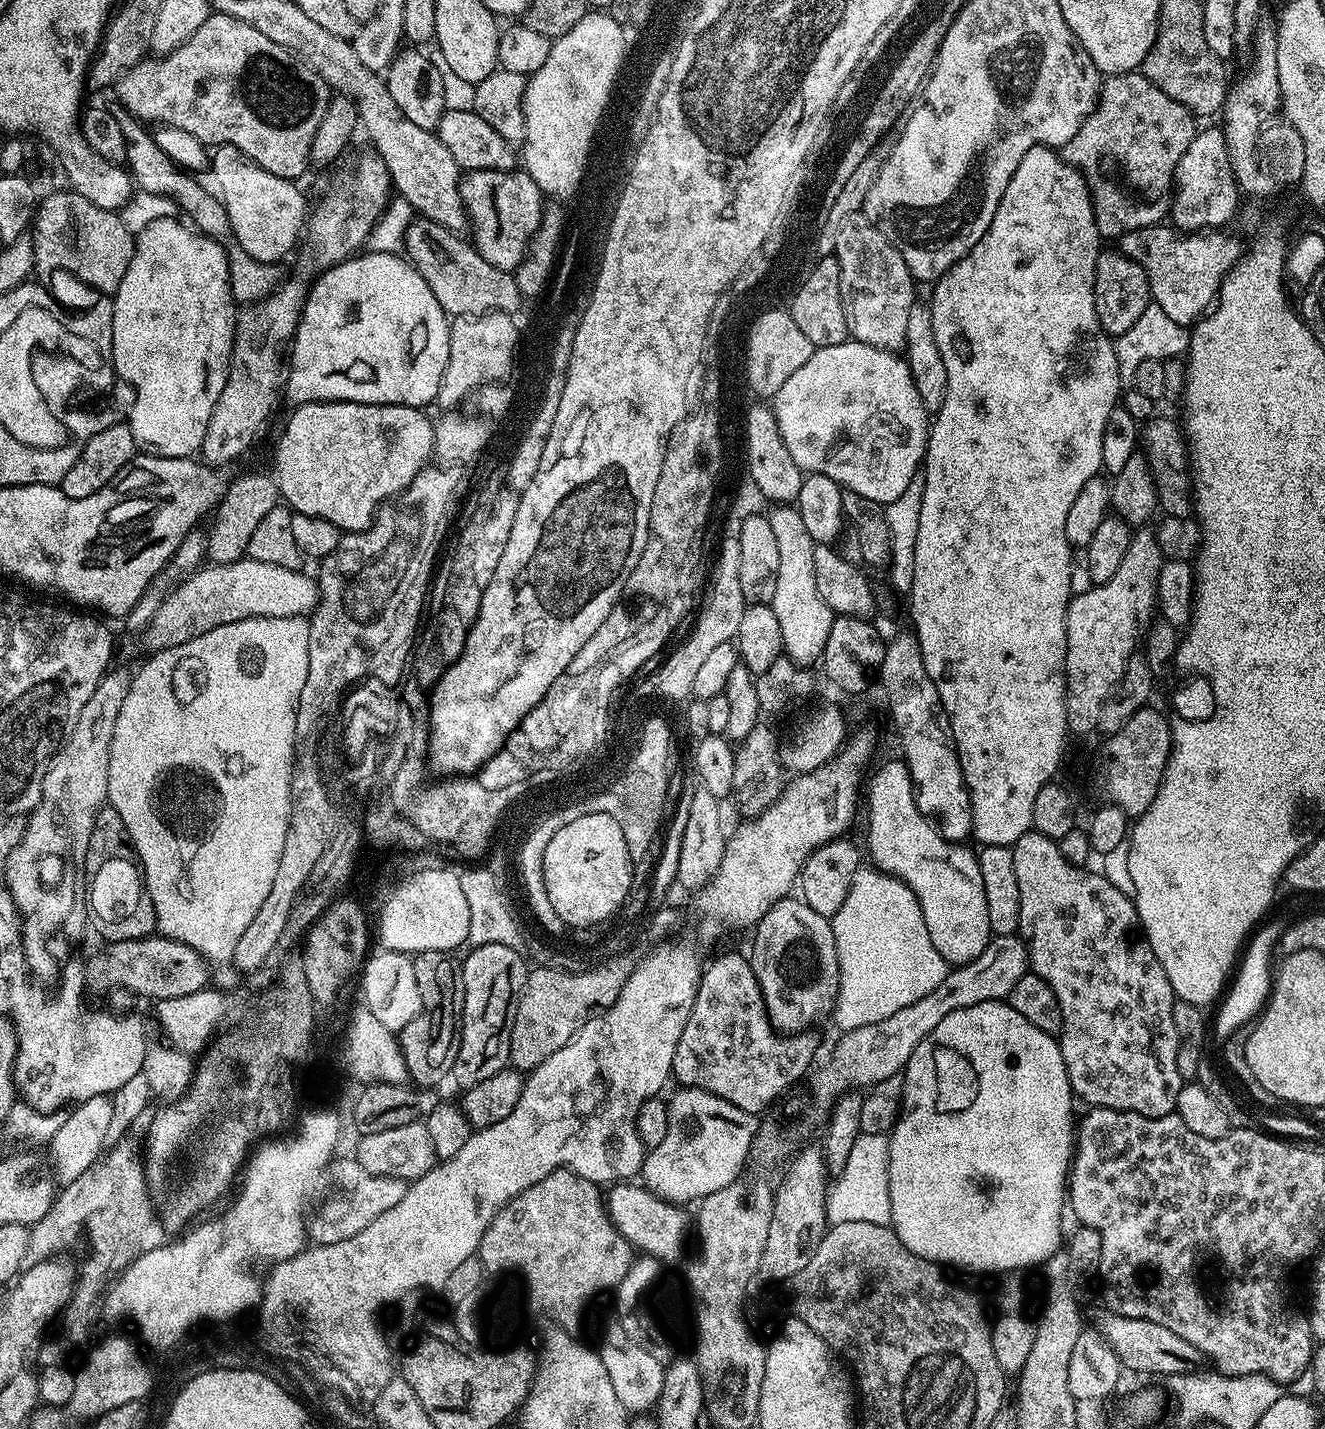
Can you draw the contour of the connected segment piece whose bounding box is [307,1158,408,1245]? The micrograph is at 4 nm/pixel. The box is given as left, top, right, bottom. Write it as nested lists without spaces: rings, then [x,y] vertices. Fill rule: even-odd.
[[[355,1158],[349,1159],[349,1164],[337,1163],[334,1168],[335,1192],[327,1197],[320,1205],[318,1216],[313,1216],[307,1223],[307,1235],[315,1244],[333,1245],[334,1242],[346,1241],[359,1231],[370,1226],[379,1214],[386,1213],[403,1197],[408,1189],[407,1181],[390,1178],[389,1176],[375,1176],[370,1170],[362,1170],[362,1166]]]

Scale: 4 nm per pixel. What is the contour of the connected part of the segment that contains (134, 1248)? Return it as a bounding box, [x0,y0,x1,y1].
[21,1113,190,1346]

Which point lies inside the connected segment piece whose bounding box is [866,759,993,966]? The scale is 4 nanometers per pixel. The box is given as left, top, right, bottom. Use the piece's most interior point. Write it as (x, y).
(945, 877)

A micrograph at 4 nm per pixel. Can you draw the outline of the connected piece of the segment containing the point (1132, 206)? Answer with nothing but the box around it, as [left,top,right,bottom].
[1062,71,1198,238]

